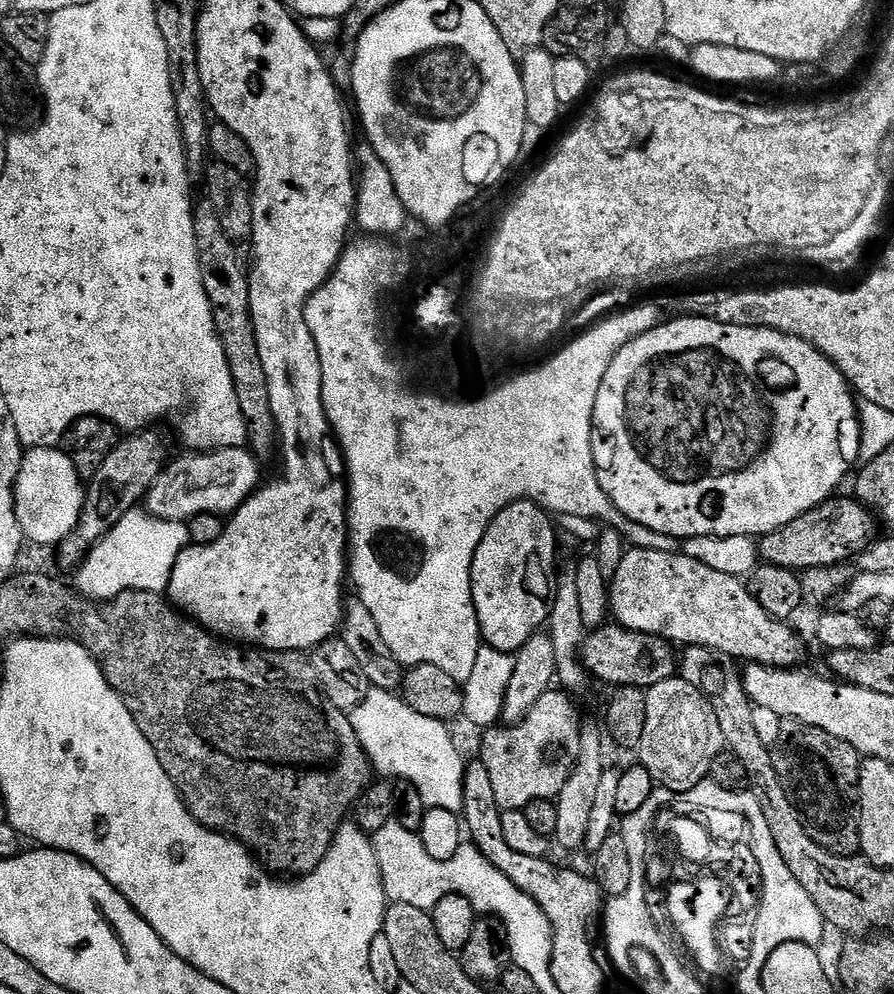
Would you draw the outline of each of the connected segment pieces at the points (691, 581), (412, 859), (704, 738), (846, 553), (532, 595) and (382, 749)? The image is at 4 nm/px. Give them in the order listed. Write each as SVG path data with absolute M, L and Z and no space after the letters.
M629 547L622 558L622 566L610 578L610 616L621 628L629 628L642 634L654 634L658 638L667 640L676 646L710 646L714 650L722 650L722 654L730 655L737 662L751 664L765 664L771 668L795 668L803 665L804 640L791 628L792 624L783 620L776 620L758 604L754 594L748 589L747 583L741 577L732 577L713 570L711 566L702 566L702 562L694 562L694 558L685 556L683 551L663 552L660 548L632 548Z
M395 818L386 822L386 826L382 826L382 830L374 833L374 843L376 845L376 857L378 858L378 870L382 870L384 894L391 903L405 903L431 910L435 904L442 902L442 898L446 898L450 894L458 894L472 903L477 913L494 915L506 926L508 945L512 951L510 960L513 965L522 968L528 974L534 974L534 968L540 966L542 960L552 959L552 927L546 918L546 914L542 912L538 904L528 894L524 894L522 890L514 885L514 882L510 882L510 878L506 878L506 874L499 872L477 850L475 844L464 842L452 858L446 861L438 861L426 852L426 847L423 846L419 835L406 830L406 826L402 826L399 820Z
M673 678L647 689L646 726L638 749L639 763L661 789L674 793L692 790L709 777L714 758L726 745L714 706L690 682Z
M840 494L794 518L794 522L786 522L786 526L759 537L759 559L765 565L784 567L797 574L812 568L829 568L835 564L852 562L878 539L876 528L878 520L873 509L865 508L855 498L847 500Z
M516 500L508 504L490 522L472 563L472 601L478 614L480 638L494 650L517 653L531 636L537 635L547 625L552 609L554 581L558 576L556 564L557 529L545 509L533 500Z
M372 688L358 707L353 708L350 719L354 726L354 734L358 734L358 742L362 742L364 753L373 769L380 772L381 777L392 778L395 772L436 772L436 784L440 787L440 797L434 800L435 807L460 814L464 811L464 765L466 760L454 750L448 733L449 725L442 720L426 718L426 714L418 714L396 692L383 692L380 688Z

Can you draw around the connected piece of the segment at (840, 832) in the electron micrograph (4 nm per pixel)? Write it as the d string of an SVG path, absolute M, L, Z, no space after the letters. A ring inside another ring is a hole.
M795 722L784 723L771 752L774 770L800 812L810 838L834 855L857 855L860 851L860 752L850 742L826 734L826 730Z

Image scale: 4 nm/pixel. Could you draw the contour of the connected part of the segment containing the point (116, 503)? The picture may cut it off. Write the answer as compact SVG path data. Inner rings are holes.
M141 430L117 439L114 450L106 454L106 462L98 469L91 480L87 481L84 505L78 526L58 546L60 564L64 568L79 569L83 559L95 544L102 539L125 514L133 511L136 504L147 497L150 486L164 471L169 463L168 444L164 436L156 430Z

